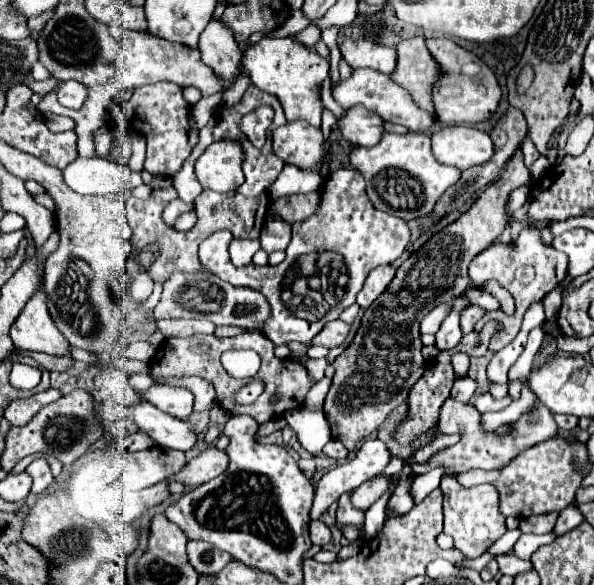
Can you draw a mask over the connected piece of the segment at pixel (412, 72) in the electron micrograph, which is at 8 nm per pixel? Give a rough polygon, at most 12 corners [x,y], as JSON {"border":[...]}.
{"border":[[423,37],[397,45],[391,79],[433,115],[441,67]]}

